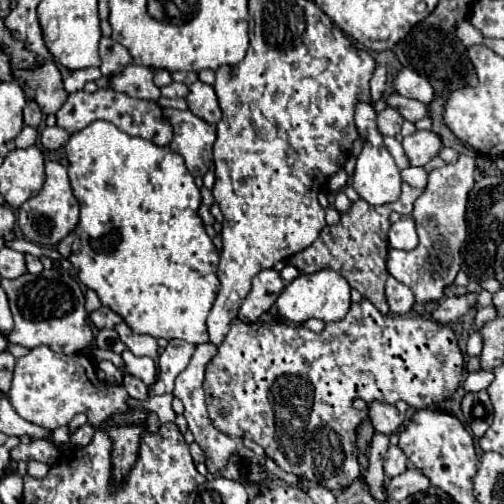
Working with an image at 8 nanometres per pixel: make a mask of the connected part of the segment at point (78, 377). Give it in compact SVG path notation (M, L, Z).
M35 347L29 355L17 359L9 389L9 401L13 409L25 421L41 425L49 431L69 425L77 413L87 413L89 423L99 429L105 419L113 417L113 413L131 409L127 405L127 397L129 395L123 385L105 385L97 379L95 363L87 355L65 355L47 347Z

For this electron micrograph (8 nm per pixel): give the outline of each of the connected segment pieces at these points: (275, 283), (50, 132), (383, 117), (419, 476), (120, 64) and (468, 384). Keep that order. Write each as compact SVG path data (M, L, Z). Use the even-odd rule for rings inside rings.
M265 269L263 273L257 273L253 287L239 309L239 319L245 323L251 323L261 313L269 311L271 305L277 301L279 293L283 291L283 287L285 287L285 283L281 281L281 277L275 269Z
M45 127L45 131L41 133L41 145L49 151L55 151L59 147L63 147L69 141L69 135L65 129L61 127Z
M387 107L383 109L379 115L377 115L377 125L379 125L379 131L383 135L397 135L401 131L401 125L403 125L403 117L401 113L395 109L395 107Z
M409 467L405 473L401 473L399 477L387 479L387 487L385 487L385 495L389 501L403 501L413 493L419 493L423 489L427 489L431 483L427 481L427 477L423 477L423 473L419 473L415 467Z
M111 37L101 39L99 53L101 53L101 73L107 77L119 75L129 63L133 63L131 53Z
M479 369L475 373L469 373L463 387L465 387L465 391L483 391L483 389L487 389L491 385L491 381L493 381L493 373Z

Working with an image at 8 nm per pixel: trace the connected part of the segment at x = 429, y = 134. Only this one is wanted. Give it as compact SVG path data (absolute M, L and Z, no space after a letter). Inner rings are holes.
M431 129L415 131L413 135L403 139L403 149L405 149L411 165L429 163L433 157L439 155L441 147L443 147L441 137L435 131L431 131Z

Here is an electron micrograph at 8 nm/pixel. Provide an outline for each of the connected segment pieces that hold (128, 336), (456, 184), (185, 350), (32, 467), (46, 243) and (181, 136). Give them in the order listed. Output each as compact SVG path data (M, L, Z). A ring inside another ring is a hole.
M119 323L117 327L115 327L115 331L119 333L119 337L121 337L121 341L125 343L125 347L133 353L133 355L147 355L147 357L151 357L151 359L155 359L157 357L157 341L155 341L155 337L151 337L151 335L137 335L137 333L133 333L125 323Z
M461 155L457 163L447 163L429 173L425 191L417 197L413 205L413 219L417 225L419 245L413 251L401 251L401 255L387 257L389 273L407 285L417 303L431 303L445 299L445 287L453 283L461 265L461 245L467 237L465 205L467 193L475 183L475 159Z
M181 339L169 341L169 345L165 347L165 351L161 353L161 357L157 361L157 379L147 389L149 397L173 391L173 381L183 369L187 369L193 351L195 351L195 345L191 345L191 343L185 343Z
M29 461L27 469L29 469L27 473L29 473L31 477L35 477L35 479L41 479L47 475L49 466L38 461Z
M47 161L45 163L45 185L39 195L31 197L19 207L19 229L23 231L25 239L43 245L43 247L55 247L79 221L79 203L73 195L67 167L63 167L59 161Z
M163 109L163 115L175 131L169 147L185 159L185 167L193 177L205 175L213 159L213 143L217 137L215 127L193 115L189 109Z

